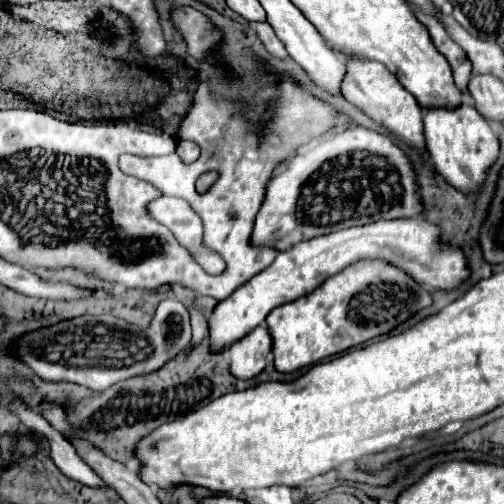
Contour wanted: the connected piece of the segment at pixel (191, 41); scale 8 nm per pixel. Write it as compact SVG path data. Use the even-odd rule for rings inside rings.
M194 8L174 10L172 20L182 32L190 54L196 58L204 58L210 52L210 46L214 46L220 40L220 34L214 30L210 20Z

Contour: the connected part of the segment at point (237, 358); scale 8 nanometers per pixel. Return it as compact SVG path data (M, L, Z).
M264 326L254 328L240 342L228 348L230 372L236 378L256 378L266 368L266 358L272 350L272 338Z

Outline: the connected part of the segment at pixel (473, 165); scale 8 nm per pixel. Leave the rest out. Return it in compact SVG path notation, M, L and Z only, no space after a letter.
M460 104L456 108L426 108L424 140L438 174L442 174L462 194L474 194L482 188L486 172L500 152L500 142L492 124L468 104Z

